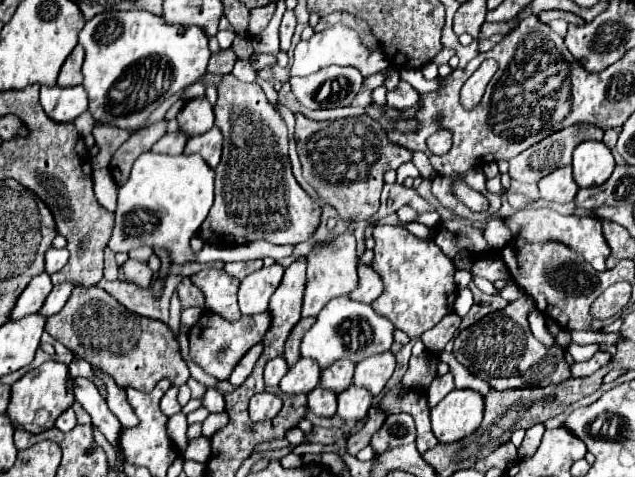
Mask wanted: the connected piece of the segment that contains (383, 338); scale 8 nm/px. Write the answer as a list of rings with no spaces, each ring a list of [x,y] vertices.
[[[342,296],[342,298],[330,300],[316,316],[316,324],[302,338],[300,352],[304,358],[316,360],[322,370],[342,358],[348,358],[354,364],[358,364],[364,358],[390,350],[392,332],[394,332],[394,324],[390,324],[390,320],[386,320],[384,316],[378,316],[372,310],[372,306],[354,302],[348,296]]]

